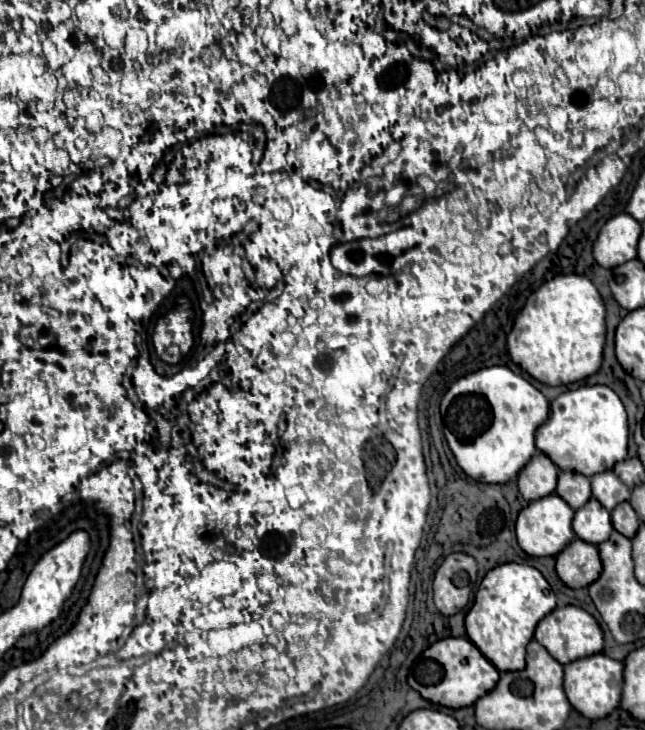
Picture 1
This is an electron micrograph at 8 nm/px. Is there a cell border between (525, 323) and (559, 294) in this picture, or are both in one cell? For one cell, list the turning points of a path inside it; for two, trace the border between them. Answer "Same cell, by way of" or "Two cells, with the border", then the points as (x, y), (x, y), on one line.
Same cell, by way of (539, 324)

